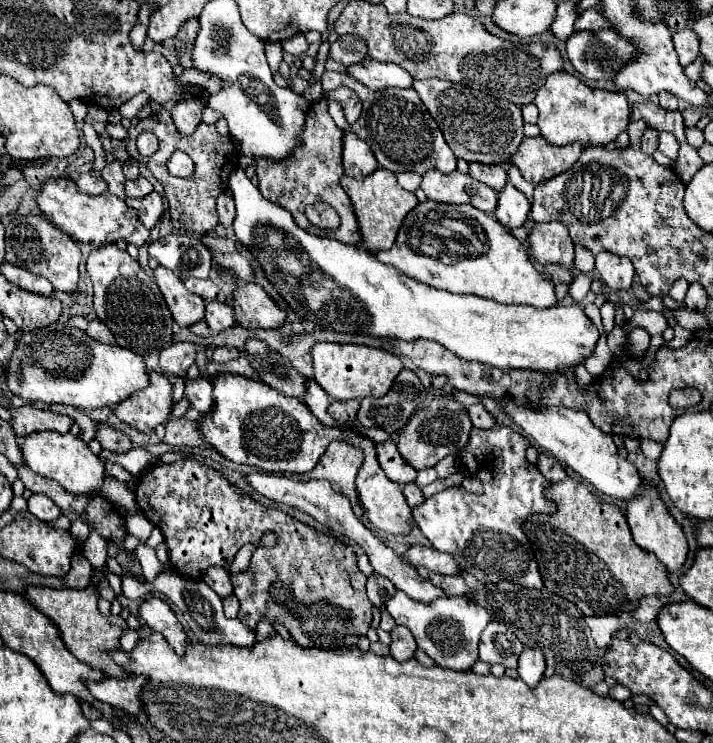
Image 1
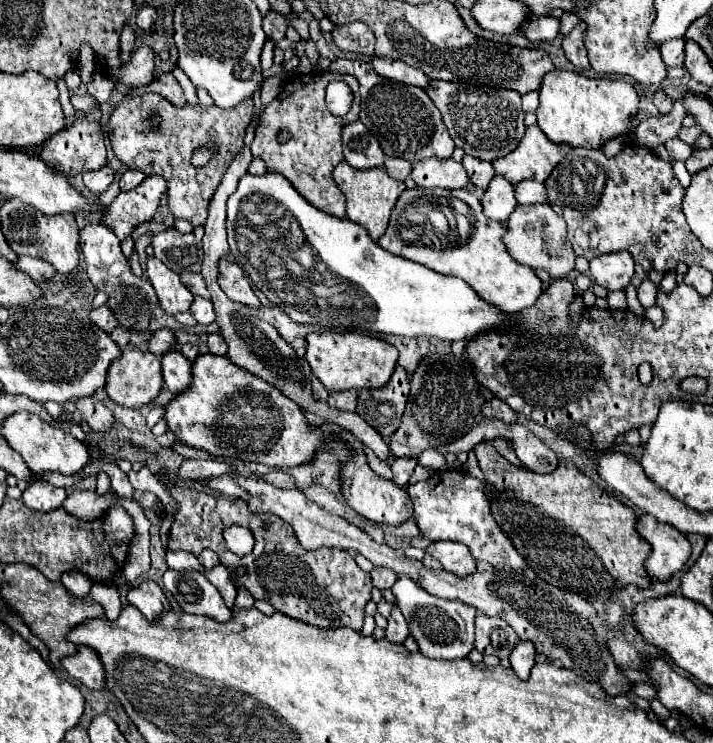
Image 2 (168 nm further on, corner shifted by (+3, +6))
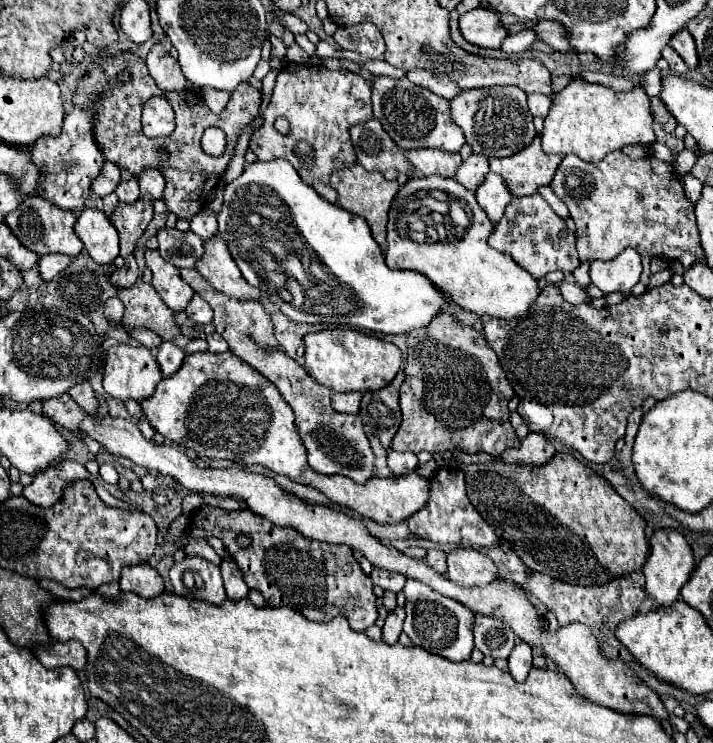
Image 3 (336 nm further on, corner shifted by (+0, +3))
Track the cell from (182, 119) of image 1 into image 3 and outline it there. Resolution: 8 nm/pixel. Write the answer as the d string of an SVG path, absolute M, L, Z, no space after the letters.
M154 44L148 58L146 58L146 66L150 76L154 78L156 86L164 92L174 90L174 92L182 92L186 86L186 78L178 66L178 62L164 50L162 44Z

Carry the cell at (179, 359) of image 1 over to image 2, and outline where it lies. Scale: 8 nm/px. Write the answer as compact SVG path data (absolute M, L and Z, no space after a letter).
M159 329L159 331L153 331L151 337L149 337L149 351L153 355L161 357L163 353L173 349L173 343L175 343L173 333L169 329Z

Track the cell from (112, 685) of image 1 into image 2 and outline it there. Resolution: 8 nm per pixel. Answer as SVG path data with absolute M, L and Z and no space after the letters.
M79 645L73 655L61 659L61 665L69 671L71 677L79 679L89 689L105 689L103 665L99 661L99 655L93 649Z

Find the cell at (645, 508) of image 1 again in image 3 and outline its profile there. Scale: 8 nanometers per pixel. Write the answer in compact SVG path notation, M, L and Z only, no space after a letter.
M672 528L656 530L650 538L650 556L648 556L642 572L646 578L644 590L650 598L656 600L658 608L666 608L674 600L678 600L680 588L688 582L692 570L694 570L694 556L692 556L692 548L690 548L688 540L684 538L684 534L678 530L672 530Z

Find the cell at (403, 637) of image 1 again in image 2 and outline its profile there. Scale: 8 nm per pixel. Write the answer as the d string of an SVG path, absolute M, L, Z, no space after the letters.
M395 607L395 609L391 611L389 625L387 625L387 629L385 629L385 637L387 637L391 643L403 643L407 635L409 635L409 625L407 625L403 613Z

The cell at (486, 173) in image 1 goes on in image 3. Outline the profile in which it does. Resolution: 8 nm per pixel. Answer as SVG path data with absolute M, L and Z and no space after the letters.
M472 154L470 158L466 158L466 160L462 162L460 170L456 172L456 180L458 180L462 186L466 186L468 190L474 192L474 190L484 182L484 178L486 178L488 172L490 172L488 160L486 160L484 156Z

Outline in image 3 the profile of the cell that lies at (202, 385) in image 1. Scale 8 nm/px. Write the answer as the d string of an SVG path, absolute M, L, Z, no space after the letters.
M164 342L164 344L158 348L158 354L156 354L156 360L158 360L158 364L160 364L162 376L168 378L168 376L176 374L176 370L182 368L184 358L186 358L186 354L184 354L182 348L178 348L178 346L172 344L172 342Z

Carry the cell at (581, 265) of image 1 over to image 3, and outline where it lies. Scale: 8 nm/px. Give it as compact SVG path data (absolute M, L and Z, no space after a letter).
M580 262L580 266L572 272L572 276L574 276L574 280L582 286L582 288L586 288L588 284L590 284L590 276L588 276L588 270L590 270L590 262Z

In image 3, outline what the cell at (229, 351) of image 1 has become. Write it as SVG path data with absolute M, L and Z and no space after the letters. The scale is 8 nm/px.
M214 332L214 334L208 334L206 340L208 340L208 346L210 346L210 352L214 352L214 354L228 350L226 340L224 340L220 334L216 334L216 332Z

